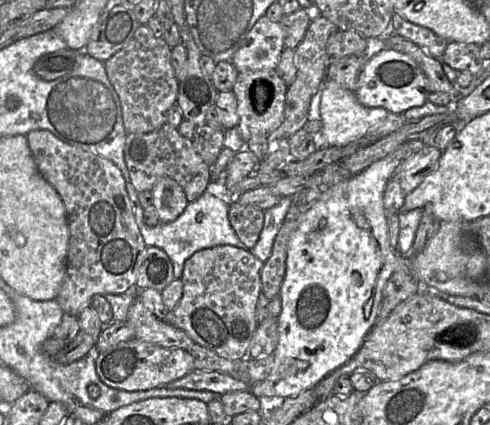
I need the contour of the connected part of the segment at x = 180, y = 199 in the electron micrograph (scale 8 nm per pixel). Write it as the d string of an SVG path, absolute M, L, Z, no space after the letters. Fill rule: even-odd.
M169 177L159 179L151 192L153 205L162 223L175 221L189 203L181 186Z

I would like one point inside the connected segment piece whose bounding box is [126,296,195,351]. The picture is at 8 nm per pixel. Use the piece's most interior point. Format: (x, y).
(148, 328)

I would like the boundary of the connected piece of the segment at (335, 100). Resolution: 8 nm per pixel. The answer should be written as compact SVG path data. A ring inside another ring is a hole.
M324 81L321 88L320 115L321 134L328 146L346 146L366 135L368 130L382 122L389 112L383 107L362 105L354 92L342 88L335 81Z

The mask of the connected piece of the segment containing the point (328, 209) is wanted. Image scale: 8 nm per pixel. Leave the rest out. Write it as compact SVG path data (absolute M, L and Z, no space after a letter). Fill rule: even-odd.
M406 143L360 173L332 187L301 218L287 247L286 272L280 289L281 313L278 317L278 344L273 353L274 364L264 381L253 383L249 388L256 398L286 399L314 388L359 351L378 321L386 283L399 266L406 265L406 257L400 258L389 244L384 208L386 185L405 160L405 154Z

